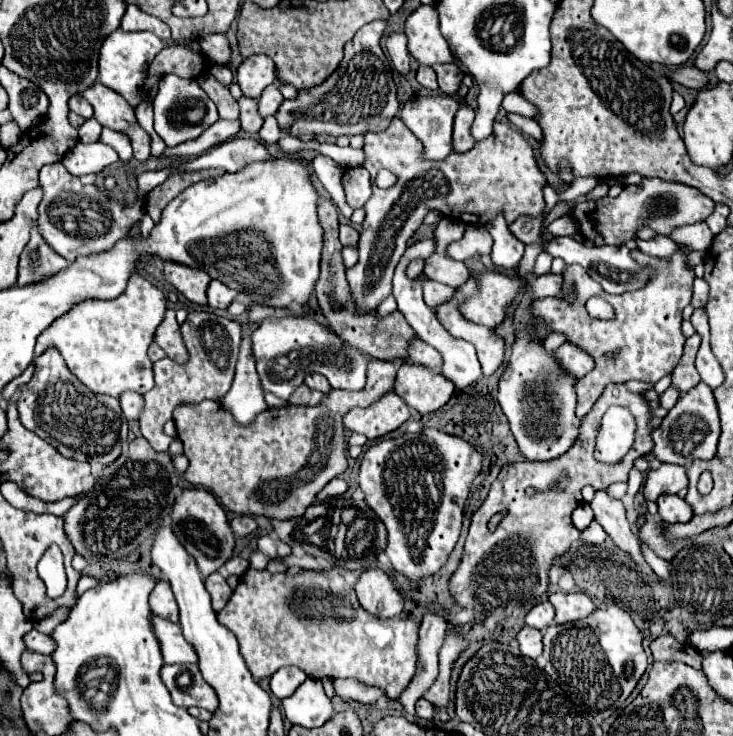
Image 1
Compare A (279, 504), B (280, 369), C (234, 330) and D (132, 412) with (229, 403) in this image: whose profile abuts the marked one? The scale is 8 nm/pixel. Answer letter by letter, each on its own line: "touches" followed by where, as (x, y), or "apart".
A: touches (237, 422)
B: touches (255, 364)
C: touches (234, 367)
D: apart

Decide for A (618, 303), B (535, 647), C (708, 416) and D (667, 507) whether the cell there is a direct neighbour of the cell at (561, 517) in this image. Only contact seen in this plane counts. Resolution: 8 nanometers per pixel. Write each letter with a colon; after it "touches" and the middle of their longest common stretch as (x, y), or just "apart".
A: touches (599, 396)
B: apart
C: touches (651, 440)
D: apart

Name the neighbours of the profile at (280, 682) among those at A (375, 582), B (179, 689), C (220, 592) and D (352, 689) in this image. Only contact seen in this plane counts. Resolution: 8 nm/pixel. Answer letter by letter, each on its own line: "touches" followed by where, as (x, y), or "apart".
A: apart
B: apart
C: apart
D: apart

